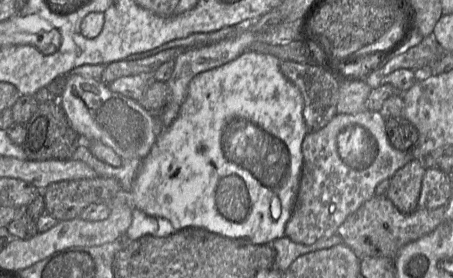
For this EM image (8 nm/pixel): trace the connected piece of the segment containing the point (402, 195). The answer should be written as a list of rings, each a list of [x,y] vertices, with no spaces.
[[[413,159],[398,169],[388,180],[386,197],[400,212],[408,214],[418,208],[425,170],[420,160]]]

